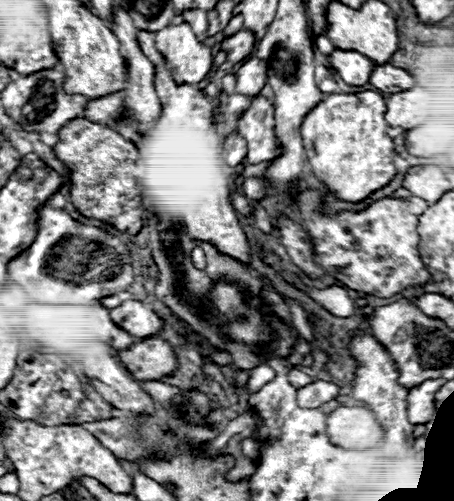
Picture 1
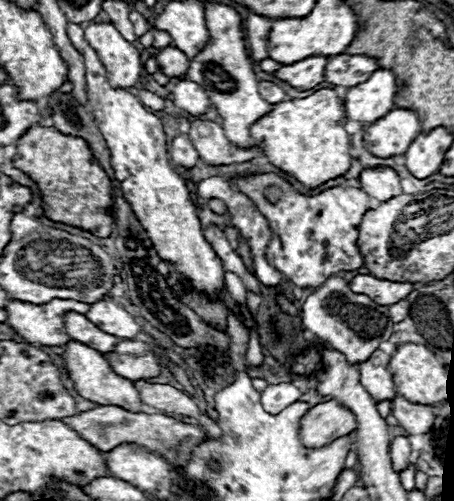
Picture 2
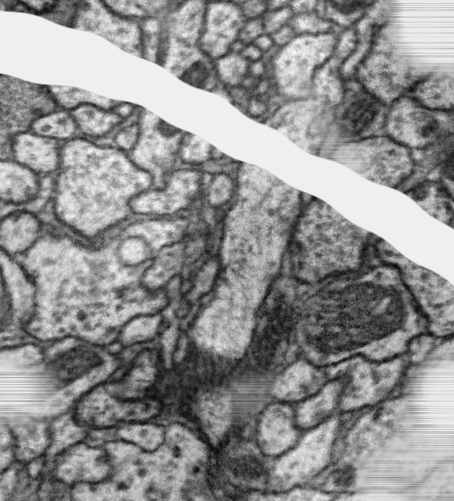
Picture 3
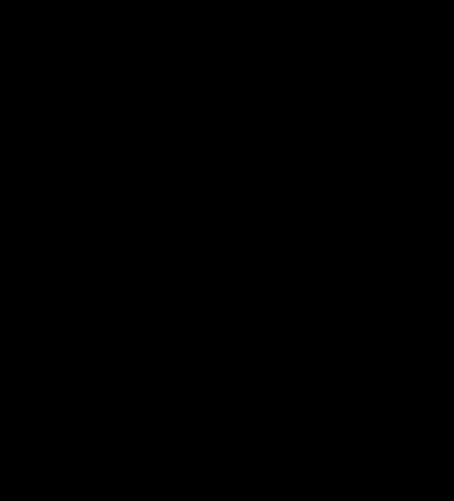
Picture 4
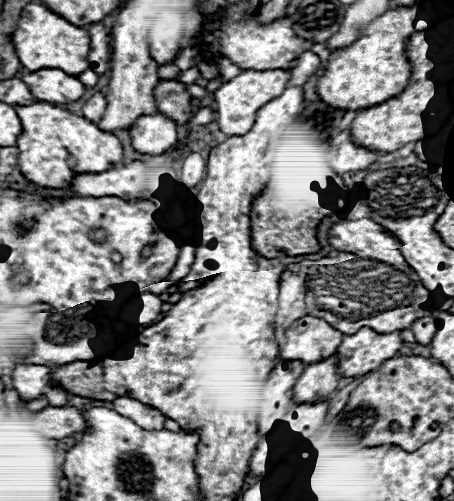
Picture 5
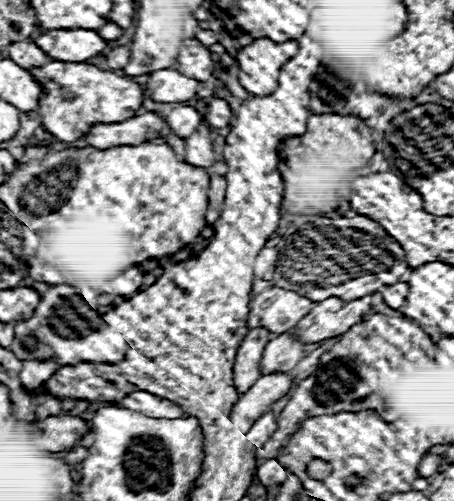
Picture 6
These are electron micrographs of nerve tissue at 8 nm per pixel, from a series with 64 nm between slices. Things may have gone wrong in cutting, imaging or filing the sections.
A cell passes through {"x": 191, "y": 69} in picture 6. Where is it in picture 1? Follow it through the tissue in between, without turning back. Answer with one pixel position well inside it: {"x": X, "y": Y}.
{"x": 239, "y": 46}

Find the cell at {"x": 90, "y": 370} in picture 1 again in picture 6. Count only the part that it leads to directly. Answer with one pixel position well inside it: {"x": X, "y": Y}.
{"x": 269, "y": 389}

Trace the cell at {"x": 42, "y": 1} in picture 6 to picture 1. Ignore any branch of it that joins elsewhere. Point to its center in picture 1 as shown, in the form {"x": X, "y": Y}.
{"x": 371, "y": 34}

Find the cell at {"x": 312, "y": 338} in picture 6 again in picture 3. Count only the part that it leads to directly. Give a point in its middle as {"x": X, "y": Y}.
{"x": 367, "y": 384}

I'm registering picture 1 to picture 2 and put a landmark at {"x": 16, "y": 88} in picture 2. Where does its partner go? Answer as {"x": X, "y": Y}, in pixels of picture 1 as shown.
{"x": 74, "y": 78}

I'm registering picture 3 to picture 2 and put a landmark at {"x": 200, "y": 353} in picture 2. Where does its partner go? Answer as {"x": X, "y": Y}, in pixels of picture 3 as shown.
{"x": 223, "y": 404}

